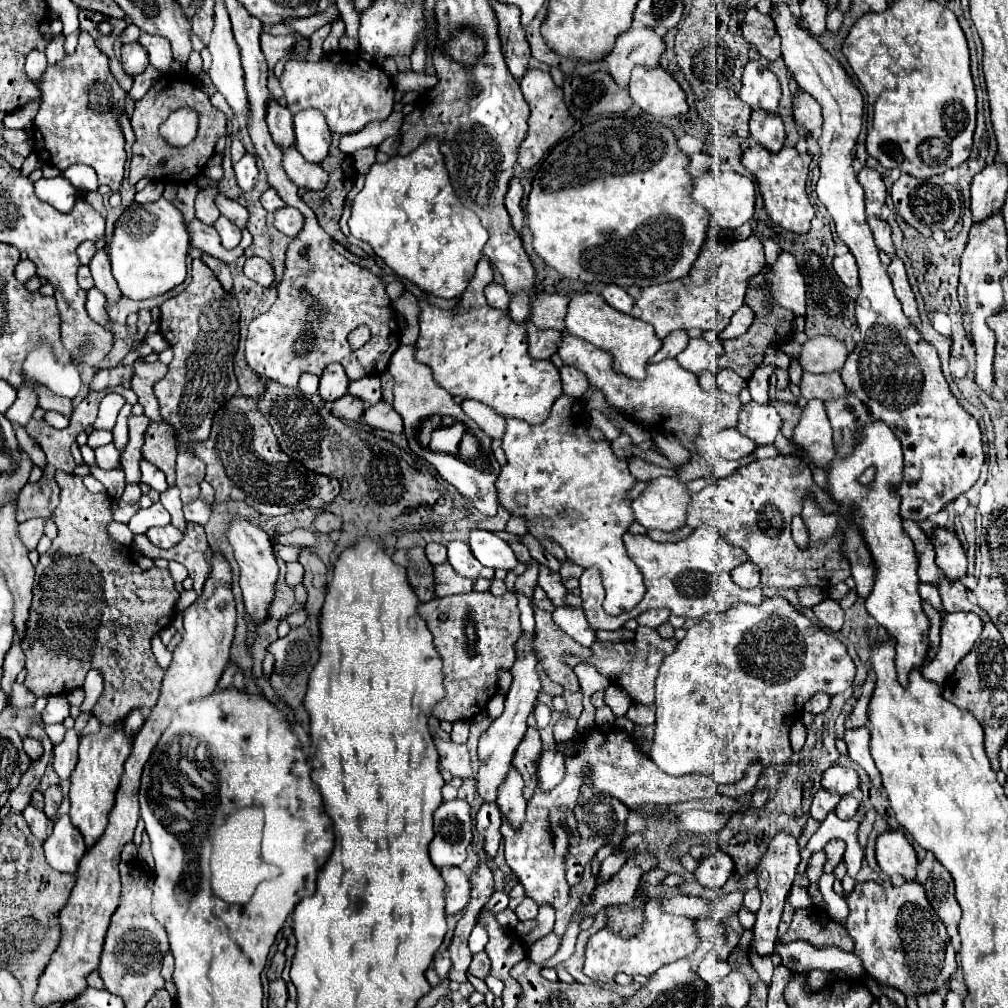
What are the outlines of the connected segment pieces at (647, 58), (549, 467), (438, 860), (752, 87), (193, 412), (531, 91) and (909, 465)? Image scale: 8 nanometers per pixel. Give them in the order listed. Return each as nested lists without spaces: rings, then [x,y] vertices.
[[[632,27],[616,39],[616,45],[606,59],[608,73],[620,87],[628,87],[634,67],[656,67],[662,51],[662,37],[652,29]]]
[[[562,395],[556,399],[550,417],[542,425],[528,425],[526,421],[506,417],[506,431],[502,437],[502,449],[506,453],[506,465],[502,467],[496,489],[498,503],[504,505],[510,515],[524,517],[528,521],[528,531],[536,537],[550,537],[566,551],[566,557],[584,569],[594,565],[602,573],[602,583],[606,589],[604,611],[608,615],[620,615],[638,605],[646,593],[642,575],[638,567],[626,553],[622,535],[628,531],[628,525],[634,521],[630,511],[630,501],[626,499],[628,489],[634,487],[634,477],[628,471],[628,461],[616,459],[610,449],[610,441],[592,441],[586,437],[588,415],[582,401]]]
[[[464,799],[444,801],[434,813],[434,839],[430,843],[432,863],[442,867],[460,867],[466,861],[466,847],[472,841],[470,805]]]
[[[750,61],[742,75],[740,101],[750,105],[752,111],[764,109],[774,113],[780,101],[780,85],[776,75],[766,67],[764,61]]]
[[[192,261],[192,283],[176,297],[160,305],[160,333],[170,343],[174,359],[162,381],[154,385],[164,421],[178,429],[182,443],[206,439],[212,415],[236,391],[232,357],[238,347],[238,301],[226,293],[214,273],[202,263]]]
[[[528,69],[524,73],[524,77],[518,81],[520,83],[520,89],[524,93],[524,99],[526,103],[530,105],[530,119],[528,119],[528,133],[526,133],[526,139],[520,143],[518,147],[518,165],[522,169],[530,169],[534,167],[542,155],[556,147],[562,137],[572,129],[574,125],[574,119],[572,115],[568,113],[568,109],[564,107],[564,95],[562,95],[562,89],[552,81],[550,73],[548,71],[540,71],[540,69]]]
[[[776,5],[770,15],[782,37],[782,59],[788,71],[794,75],[798,87],[808,91],[822,105],[822,159],[816,195],[832,215],[838,237],[848,245],[860,267],[862,293],[856,301],[856,319],[864,345],[848,355],[840,371],[852,395],[848,395],[848,399],[836,399],[836,403],[826,403],[828,419],[834,429],[834,447],[844,447],[844,451],[848,451],[852,431],[864,427],[864,423],[888,423],[904,451],[904,477],[898,487],[898,495],[902,497],[900,515],[920,523],[942,511],[978,481],[984,465],[982,433],[976,419],[970,417],[950,393],[936,349],[924,343],[922,335],[902,313],[890,277],[880,263],[864,215],[864,189],[852,169],[852,149],[856,147],[862,127],[860,91],[852,85],[842,65],[800,27],[800,19],[794,17],[786,5]]]

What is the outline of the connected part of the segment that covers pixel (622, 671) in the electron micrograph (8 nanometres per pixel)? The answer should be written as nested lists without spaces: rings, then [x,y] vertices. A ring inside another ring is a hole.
[[[638,627],[634,641],[626,641],[626,643],[600,643],[600,641],[596,641],[592,645],[594,655],[588,657],[586,661],[596,665],[606,677],[610,677],[612,683],[620,685],[632,697],[634,703],[652,705],[654,703],[654,679],[660,671],[662,661],[670,653],[674,653],[676,645],[678,645],[676,639],[660,639],[654,629]]]

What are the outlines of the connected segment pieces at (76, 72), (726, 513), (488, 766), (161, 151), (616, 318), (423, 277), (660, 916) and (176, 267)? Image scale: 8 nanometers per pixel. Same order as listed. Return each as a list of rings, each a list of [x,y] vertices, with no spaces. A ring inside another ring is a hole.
[[[80,33],[78,37],[78,47],[72,55],[66,55],[60,63],[48,65],[42,79],[40,79],[40,93],[42,101],[40,108],[34,119],[34,149],[36,155],[40,157],[42,163],[50,163],[64,171],[66,167],[74,163],[84,163],[88,167],[94,167],[98,173],[98,183],[108,185],[112,191],[116,191],[124,179],[124,163],[126,163],[126,153],[124,153],[124,133],[120,125],[120,117],[126,113],[124,101],[126,93],[114,79],[108,67],[106,55],[94,45],[94,39],[88,33]]]
[[[778,455],[774,459],[754,461],[724,479],[716,479],[696,493],[692,507],[688,509],[688,525],[692,529],[698,529],[700,525],[716,527],[730,545],[742,547],[748,559],[760,567],[762,587],[798,589],[812,585],[828,589],[832,577],[836,585],[850,575],[848,561],[838,555],[842,539],[832,539],[832,543],[810,543],[808,551],[800,551],[790,535],[790,521],[800,513],[808,491],[814,493],[816,501],[826,511],[836,509],[828,495],[824,495],[824,491],[814,483],[812,471],[800,457]]]
[[[522,633],[520,639],[516,641],[516,663],[510,669],[512,677],[514,677],[514,683],[512,683],[512,687],[506,695],[508,697],[506,709],[498,719],[494,719],[494,723],[488,727],[488,731],[482,733],[480,743],[478,743],[478,757],[480,757],[482,765],[478,769],[476,781],[478,781],[478,793],[482,795],[484,801],[494,801],[496,799],[496,789],[504,781],[504,775],[508,773],[512,755],[514,755],[516,747],[520,745],[520,741],[526,735],[526,729],[528,729],[526,721],[528,721],[528,715],[534,711],[534,703],[536,703],[536,697],[540,693],[538,655],[536,655],[536,649],[534,649],[534,639],[536,639],[534,633]]]
[[[164,75],[160,77],[150,89],[148,93],[136,101],[136,109],[130,117],[132,129],[136,133],[136,143],[132,147],[132,161],[130,161],[130,175],[128,181],[130,185],[136,185],[140,179],[156,177],[156,171],[160,173],[158,177],[164,179],[166,175],[166,183],[186,183],[192,181],[194,177],[198,177],[204,169],[204,165],[208,163],[208,159],[214,155],[214,139],[218,135],[226,133],[226,115],[220,113],[216,107],[210,105],[208,95],[204,95],[204,91],[200,91],[190,77],[172,77],[172,75]],[[178,109],[192,109],[198,113],[198,133],[192,139],[190,145],[186,147],[172,147],[168,143],[164,143],[164,137],[160,135],[158,127],[160,123],[164,123],[168,119],[168,115],[172,111]]]
[[[596,293],[572,295],[568,315],[566,315],[566,331],[570,335],[586,333],[580,339],[596,345],[598,349],[608,351],[614,359],[612,369],[616,373],[626,375],[630,379],[640,379],[640,381],[646,379],[646,365],[648,365],[650,357],[656,355],[662,347],[662,341],[656,337],[652,325],[646,325],[644,321],[640,321],[632,315],[624,315],[624,313],[608,307],[608,303],[604,303],[604,299]]]
[[[438,137],[426,139],[406,157],[396,155],[384,163],[374,163],[366,175],[364,189],[354,199],[348,225],[350,233],[356,239],[366,241],[396,275],[412,281],[422,291],[444,299],[454,299],[464,293],[468,281],[474,275],[476,263],[482,257],[482,247],[488,241],[488,231],[482,227],[480,217],[466,209],[454,193],[444,157],[440,153]]]
[[[650,899],[644,905],[644,923],[632,937],[620,937],[610,927],[604,927],[590,937],[586,945],[584,973],[598,983],[610,983],[616,973],[650,977],[660,967],[690,955],[692,951],[696,951],[698,945],[700,937],[696,935],[694,919],[682,915],[670,915],[662,909],[658,899]]]
[[[166,199],[138,205],[134,203],[116,223],[114,239],[110,243],[112,275],[122,295],[134,301],[150,299],[168,293],[186,279],[186,255],[190,249],[190,235],[184,225],[180,209]]]

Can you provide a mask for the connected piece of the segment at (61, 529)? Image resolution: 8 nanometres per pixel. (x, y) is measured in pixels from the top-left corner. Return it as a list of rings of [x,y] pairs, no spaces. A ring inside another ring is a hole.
[[[59,471],[55,480],[62,489],[58,507],[54,511],[58,537],[52,541],[50,551],[42,555],[40,563],[36,565],[34,599],[22,639],[28,671],[24,685],[36,697],[62,695],[82,687],[86,673],[90,669],[98,669],[104,677],[104,693],[96,703],[96,717],[102,723],[114,723],[120,717],[128,717],[134,709],[152,709],[160,697],[164,669],[156,663],[150,641],[172,621],[178,591],[174,589],[174,579],[168,569],[140,569],[130,555],[130,547],[120,545],[106,535],[104,525],[112,521],[112,501],[108,495],[90,493],[78,475],[66,475]]]

